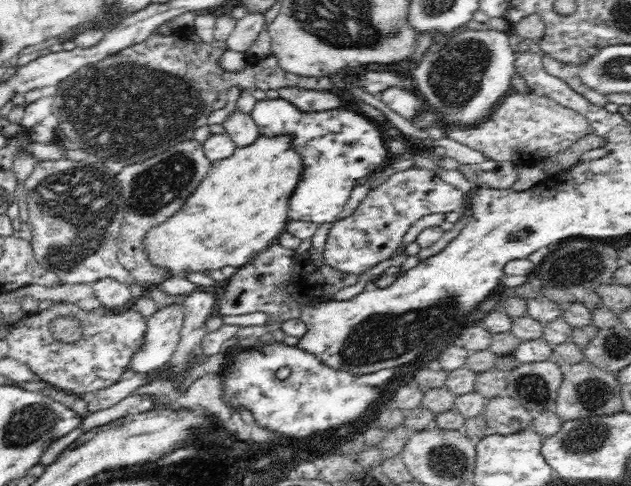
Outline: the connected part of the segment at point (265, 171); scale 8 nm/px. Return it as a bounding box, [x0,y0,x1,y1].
[143,134,304,277]

